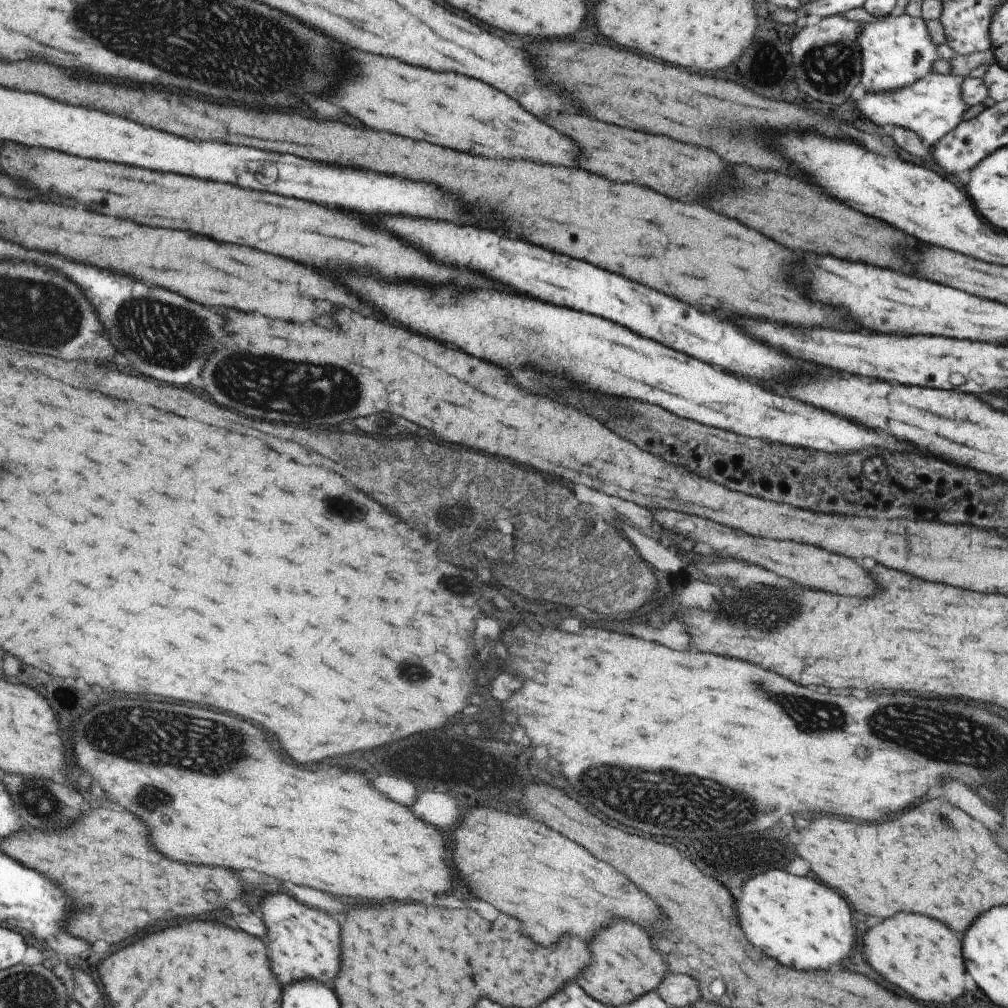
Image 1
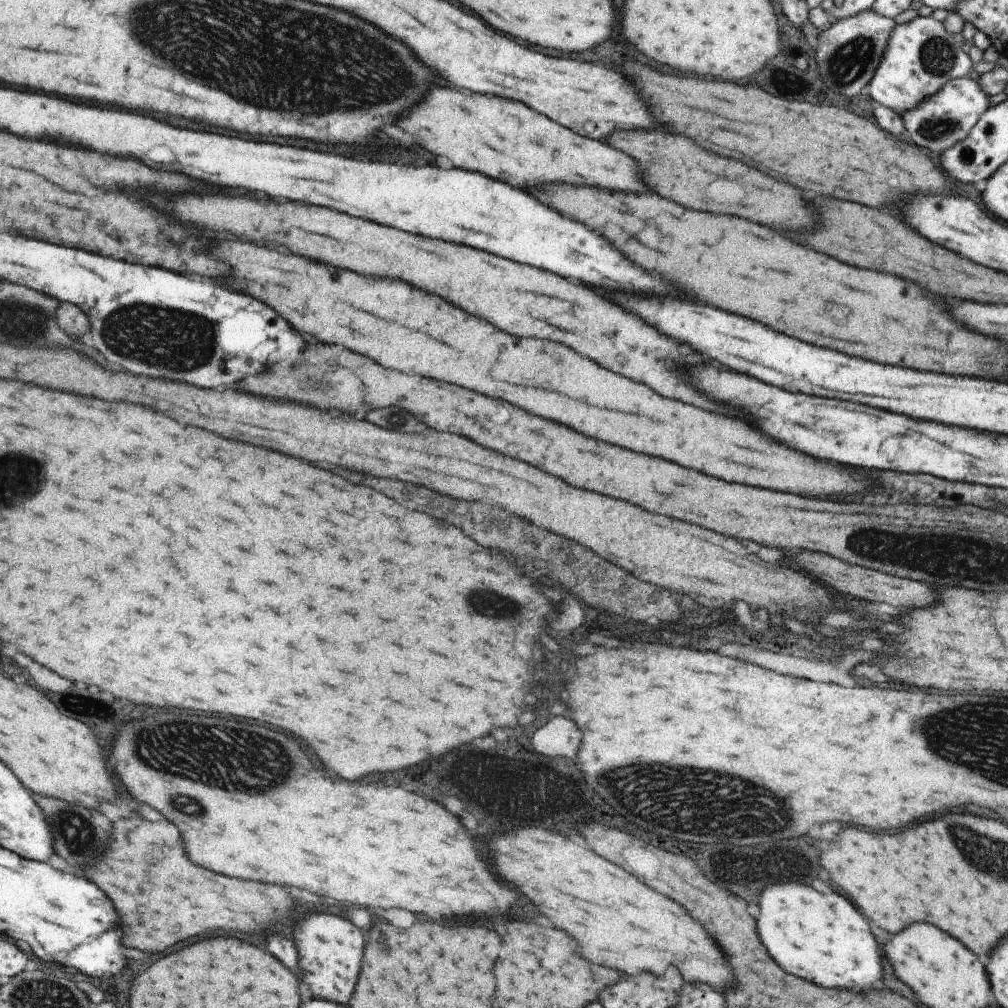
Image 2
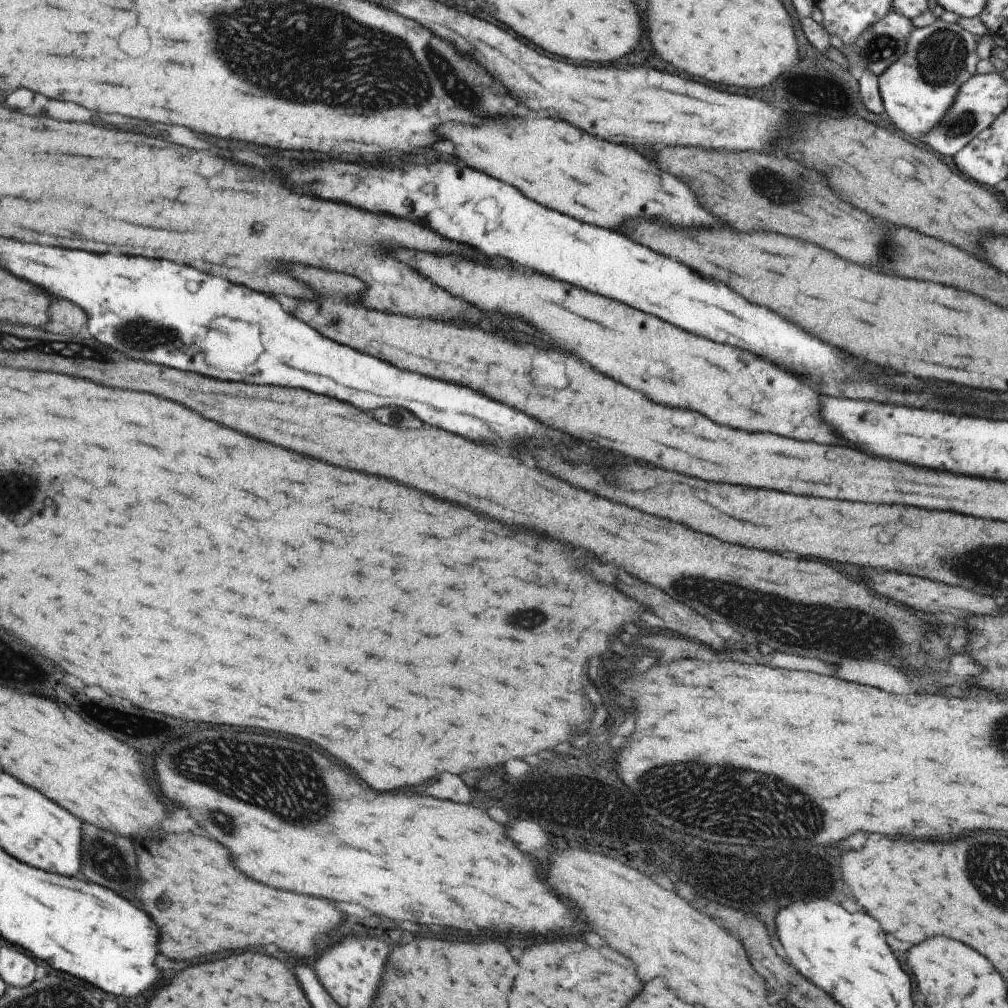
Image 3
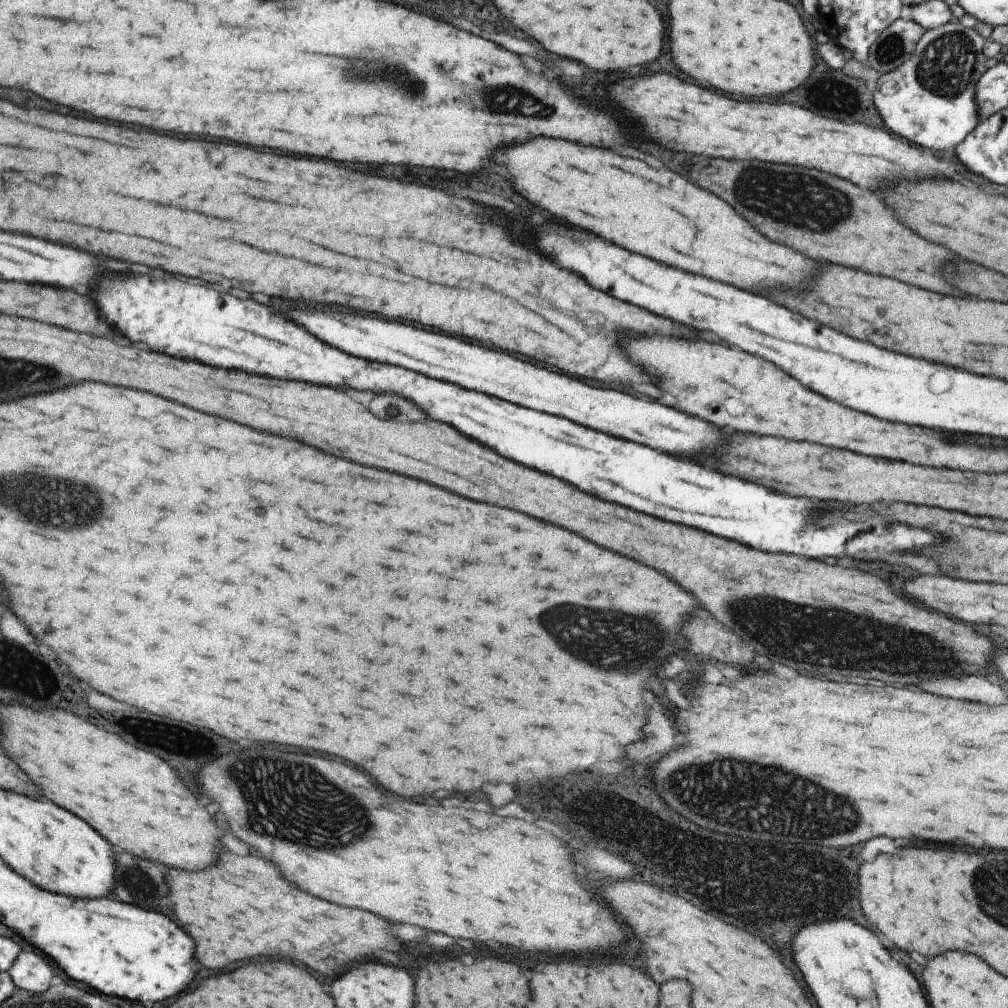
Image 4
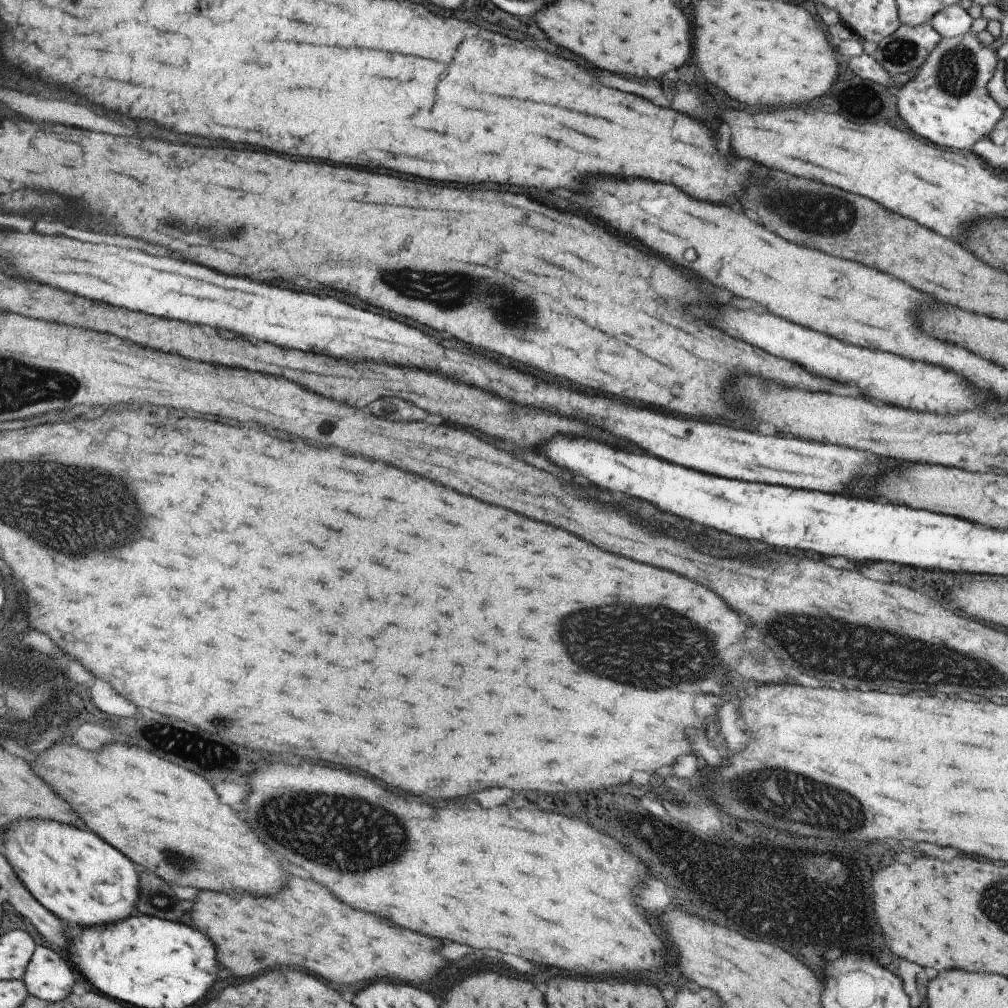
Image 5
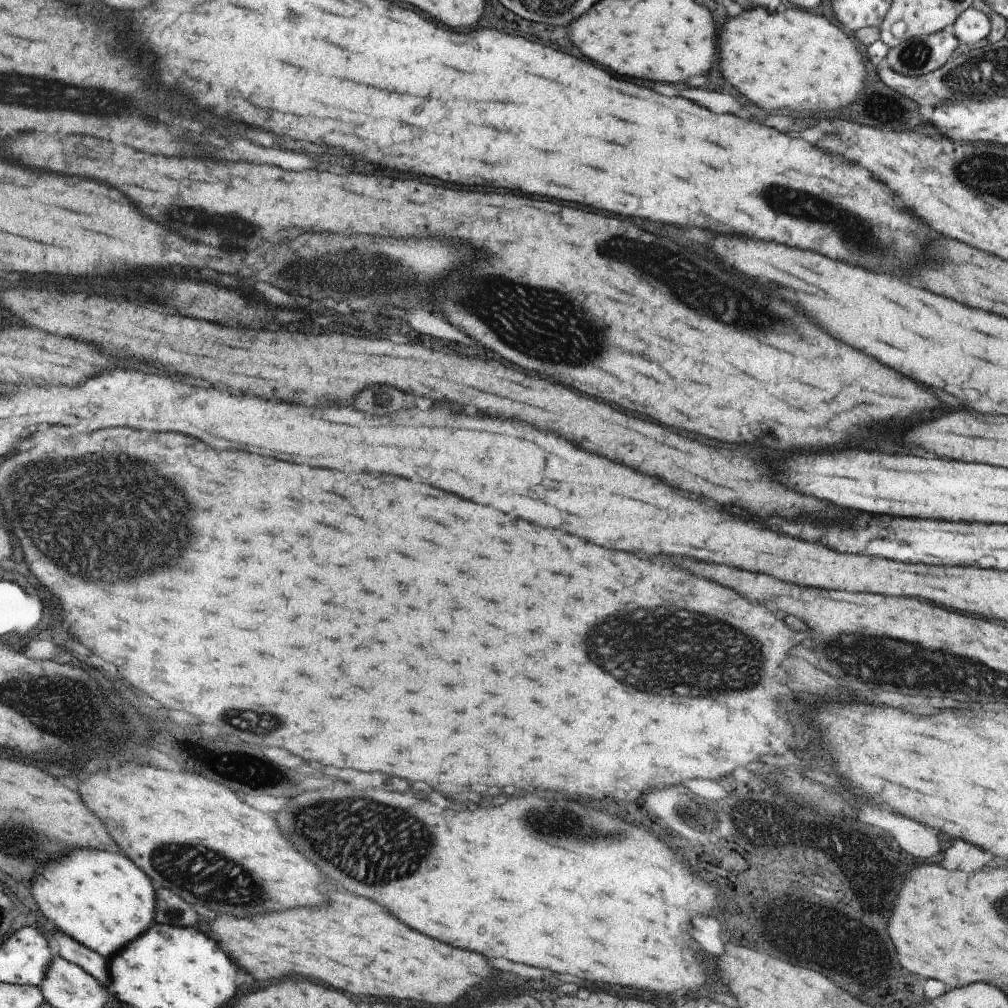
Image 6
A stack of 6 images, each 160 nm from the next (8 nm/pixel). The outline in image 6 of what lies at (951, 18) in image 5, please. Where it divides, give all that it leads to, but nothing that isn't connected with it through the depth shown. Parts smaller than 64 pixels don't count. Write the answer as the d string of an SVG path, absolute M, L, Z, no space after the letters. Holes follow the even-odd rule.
M967 7L949 26L949 30L959 43L971 45L985 38L989 27L990 22L986 14Z

